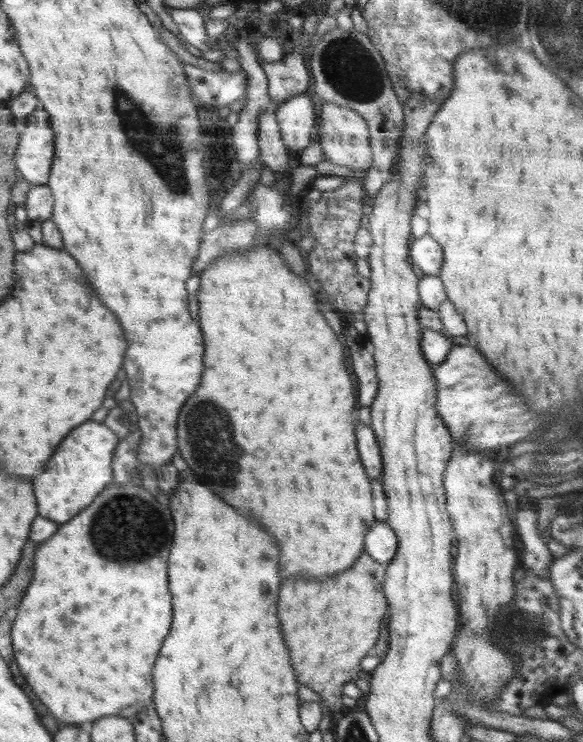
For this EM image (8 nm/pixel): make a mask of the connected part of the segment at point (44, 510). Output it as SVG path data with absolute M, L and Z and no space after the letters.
M86 422L72 430L72 436L63 440L56 448L52 460L48 460L50 476L36 476L39 516L67 523L84 510L110 483L113 482L112 459L119 438L104 423Z

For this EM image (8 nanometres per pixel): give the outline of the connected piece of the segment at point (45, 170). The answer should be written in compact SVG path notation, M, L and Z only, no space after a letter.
M34 110L28 116L20 148L16 152L16 168L20 169L22 179L33 185L46 185L54 166L54 130L50 118L44 110Z

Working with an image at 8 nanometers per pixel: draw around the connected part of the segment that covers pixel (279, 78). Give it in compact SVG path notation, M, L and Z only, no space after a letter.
M322 5L315 15L304 16L303 30L290 35L288 51L280 61L269 63L262 58L259 59L260 66L267 74L271 110L275 111L276 107L280 107L290 96L306 93L310 74L304 65L303 52L310 46L318 20L325 15L322 12L326 10L326 6Z

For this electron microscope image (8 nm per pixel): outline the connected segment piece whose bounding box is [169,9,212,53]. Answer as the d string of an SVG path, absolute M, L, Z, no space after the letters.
M172 9L170 16L174 24L178 26L178 32L184 36L192 46L195 46L202 53L210 52L212 49L206 39L205 23L196 9Z

